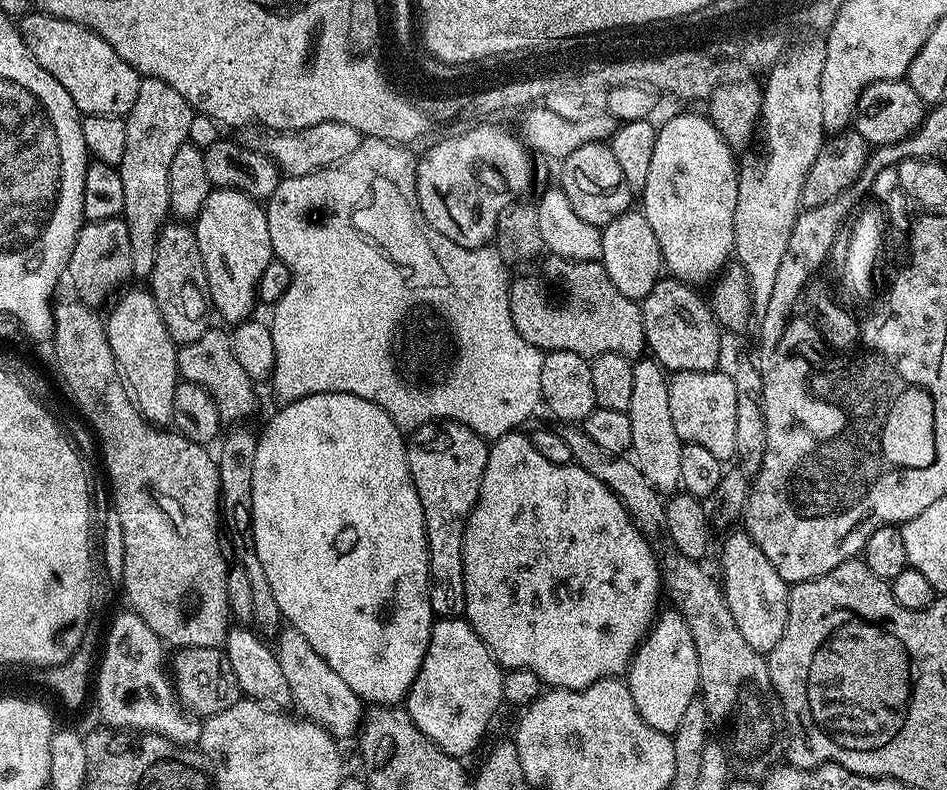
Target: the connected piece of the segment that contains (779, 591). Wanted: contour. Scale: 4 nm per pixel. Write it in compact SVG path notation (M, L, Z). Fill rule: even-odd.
M743 530L732 532L725 538L720 548L720 572L728 609L730 614L734 614L734 623L738 625L742 638L746 638L750 650L765 654L772 652L786 630L790 585L778 578L778 570L770 566L770 558L758 550Z

